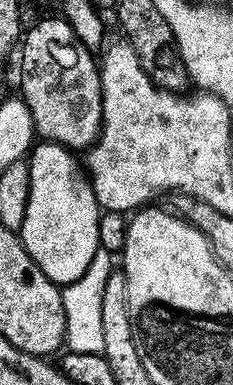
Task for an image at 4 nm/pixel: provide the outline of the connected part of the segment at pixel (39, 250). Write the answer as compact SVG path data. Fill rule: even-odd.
M41 141L30 151L30 196L24 223L19 228L20 241L26 252L57 286L69 286L90 268L100 245L100 215L91 181L76 163L77 155L57 142Z

